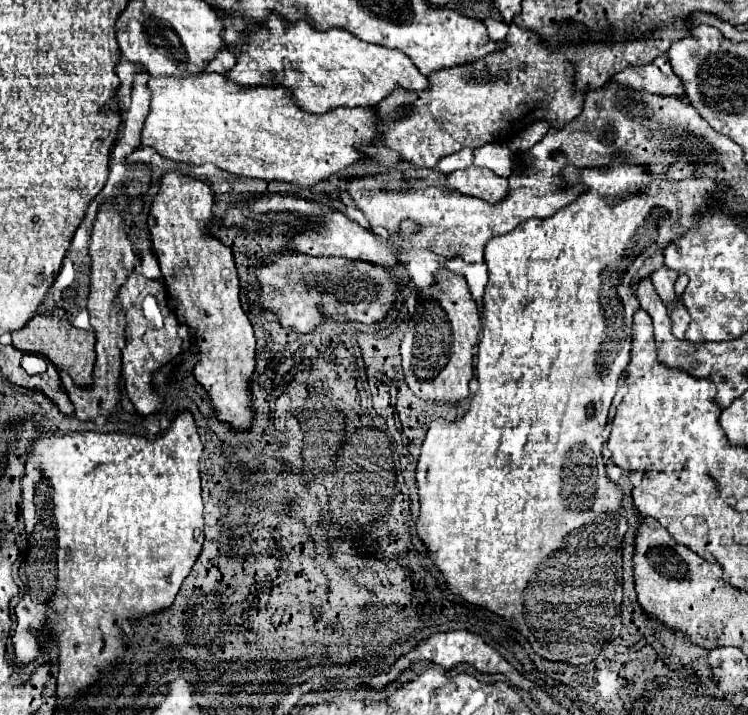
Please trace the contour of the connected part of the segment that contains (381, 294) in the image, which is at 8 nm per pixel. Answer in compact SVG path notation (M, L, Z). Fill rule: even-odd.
M302 253L272 255L266 265L256 271L256 277L262 287L260 303L264 309L276 311L282 327L292 327L300 333L308 333L320 321L324 321L324 303L328 319L378 323L386 317L390 303L394 303L400 293L398 279L386 273L382 267L366 261L350 261L344 257L320 259Z

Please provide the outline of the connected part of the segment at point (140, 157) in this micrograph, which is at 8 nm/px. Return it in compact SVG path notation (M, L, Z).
M144 147L134 151L129 157L128 162L144 162L149 163L152 155L155 153L155 150L151 147Z

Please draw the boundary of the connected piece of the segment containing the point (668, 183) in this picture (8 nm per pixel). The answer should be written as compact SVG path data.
M614 153L610 157L610 163L604 165L604 167L576 167L572 163L568 163L562 173L560 173L560 179L570 187L570 185L576 185L576 183L582 183L586 189L578 195L576 201L572 201L570 205L562 207L560 211L556 211L552 217L546 217L546 219L528 219L524 223L520 223L516 229L512 229L510 233L504 233L504 235L498 235L498 237L492 237L488 243L486 243L486 249L484 249L484 261L488 265L488 275L490 275L490 281L486 285L486 291L484 291L484 297L482 297L482 339L478 343L478 361L476 361L476 369L478 369L478 391L472 395L470 399L470 407L468 411L462 415L462 417L456 417L454 421L446 421L442 417L434 419L428 427L428 433L424 437L424 443L422 443L422 453L420 453L420 459L418 459L418 467L416 467L416 479L418 479L418 485L420 485L420 517L418 517L418 537L426 543L428 551L432 553L432 559L436 563L436 567L446 575L446 581L450 585L450 589L454 593L458 593L460 597L464 597L466 601L474 603L474 605L480 605L480 607L488 607L490 611L502 615L514 629L518 629L528 641L530 645L534 647L534 651L540 651L546 655L546 659L552 659L552 661L562 661L562 663L590 663L594 661L604 645L608 645L618 633L620 633L620 577L622 577L622 539L628 531L628 519L626 519L626 509L622 505L622 499L624 499L624 491L618 483L610 481L608 473L606 473L606 461L604 461L604 455L602 455L602 445L604 445L604 437L602 437L602 431L606 427L606 421L608 421L608 409L612 405L612 399L616 395L616 383L622 375L622 371L626 369L628 361L630 361L630 353L632 353L632 317L634 313L640 309L638 305L638 299L636 299L636 285L644 279L644 277L650 277L654 271L658 271L660 267L664 267L664 255L662 255L662 249L668 245L668 243L674 243L676 239L684 237L690 229L696 229L700 225L700 219L702 215L706 215L714 203L718 203L718 195L726 193L728 187L724 183L716 183L714 179L708 179L708 177L688 177L684 181L674 181L674 179L660 179L656 175L652 175L644 165L636 165L636 163L630 163L628 157L624 153Z

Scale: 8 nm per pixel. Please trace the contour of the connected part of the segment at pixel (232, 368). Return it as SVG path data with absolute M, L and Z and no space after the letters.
M170 171L160 179L158 193L148 213L148 229L150 229L154 253L162 269L168 297L172 297L172 309L176 309L178 319L190 325L190 329L194 329L198 337L200 361L194 367L196 381L208 391L218 419L230 423L232 429L236 431L244 431L250 427L250 421L252 421L252 403L250 403L248 383L256 365L254 363L256 339L252 333L252 325L244 309L240 307L240 299L238 299L240 287L238 287L238 275L236 275L232 251L218 239L210 237L206 229L212 217L212 205L214 205L214 195L208 183L194 179L190 175L180 175L176 171Z

